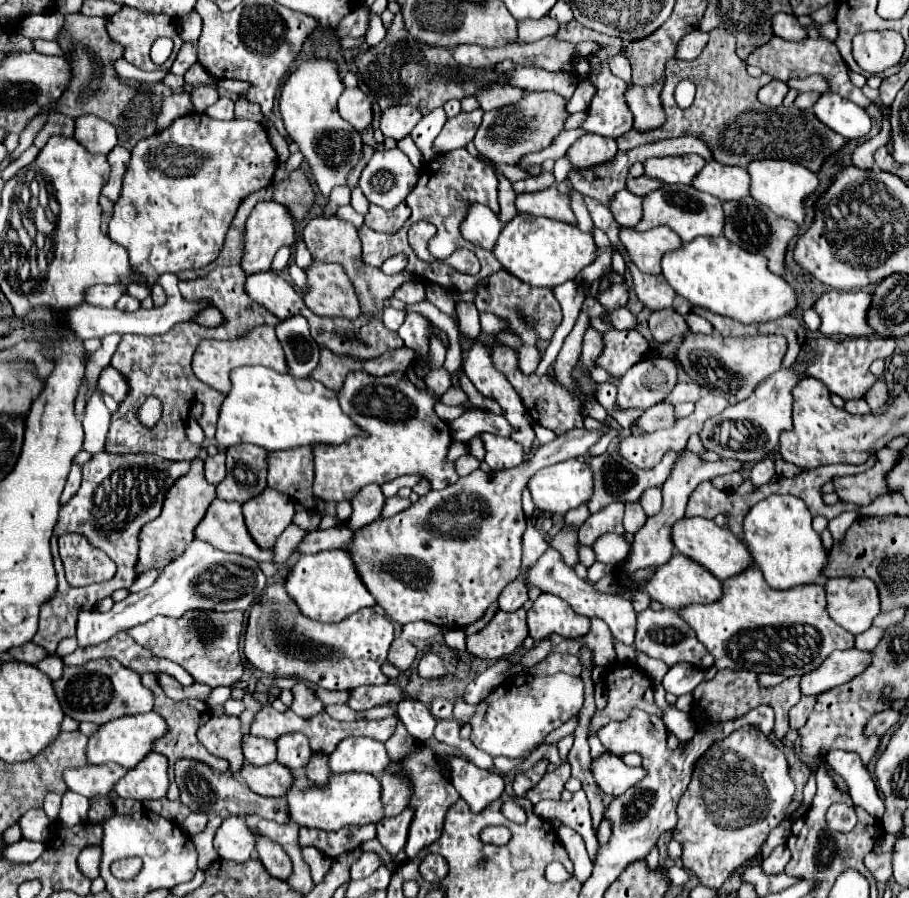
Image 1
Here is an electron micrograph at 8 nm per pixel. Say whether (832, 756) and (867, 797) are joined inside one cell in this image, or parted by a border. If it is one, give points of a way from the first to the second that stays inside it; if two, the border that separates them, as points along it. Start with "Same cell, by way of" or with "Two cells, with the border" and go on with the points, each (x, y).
Same cell, by way of (852, 775)

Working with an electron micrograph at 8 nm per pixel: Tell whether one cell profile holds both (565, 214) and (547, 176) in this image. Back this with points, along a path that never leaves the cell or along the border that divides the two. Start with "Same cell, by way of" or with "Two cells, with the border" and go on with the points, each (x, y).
Two cells, with the border (516, 194), (542, 191), (543, 189), (548, 189), (549, 187), (556, 186)

